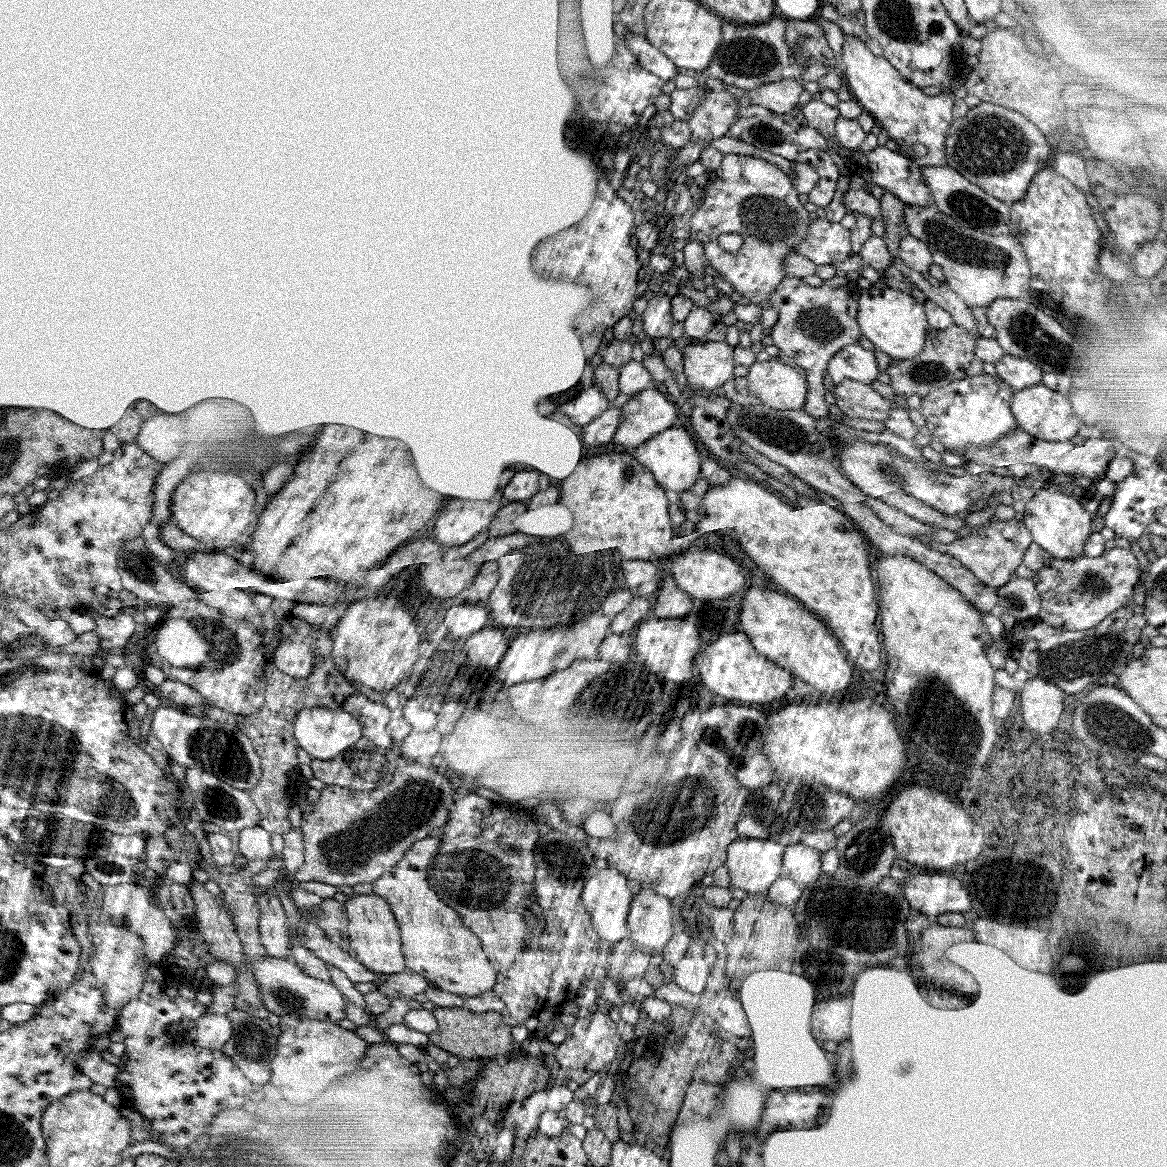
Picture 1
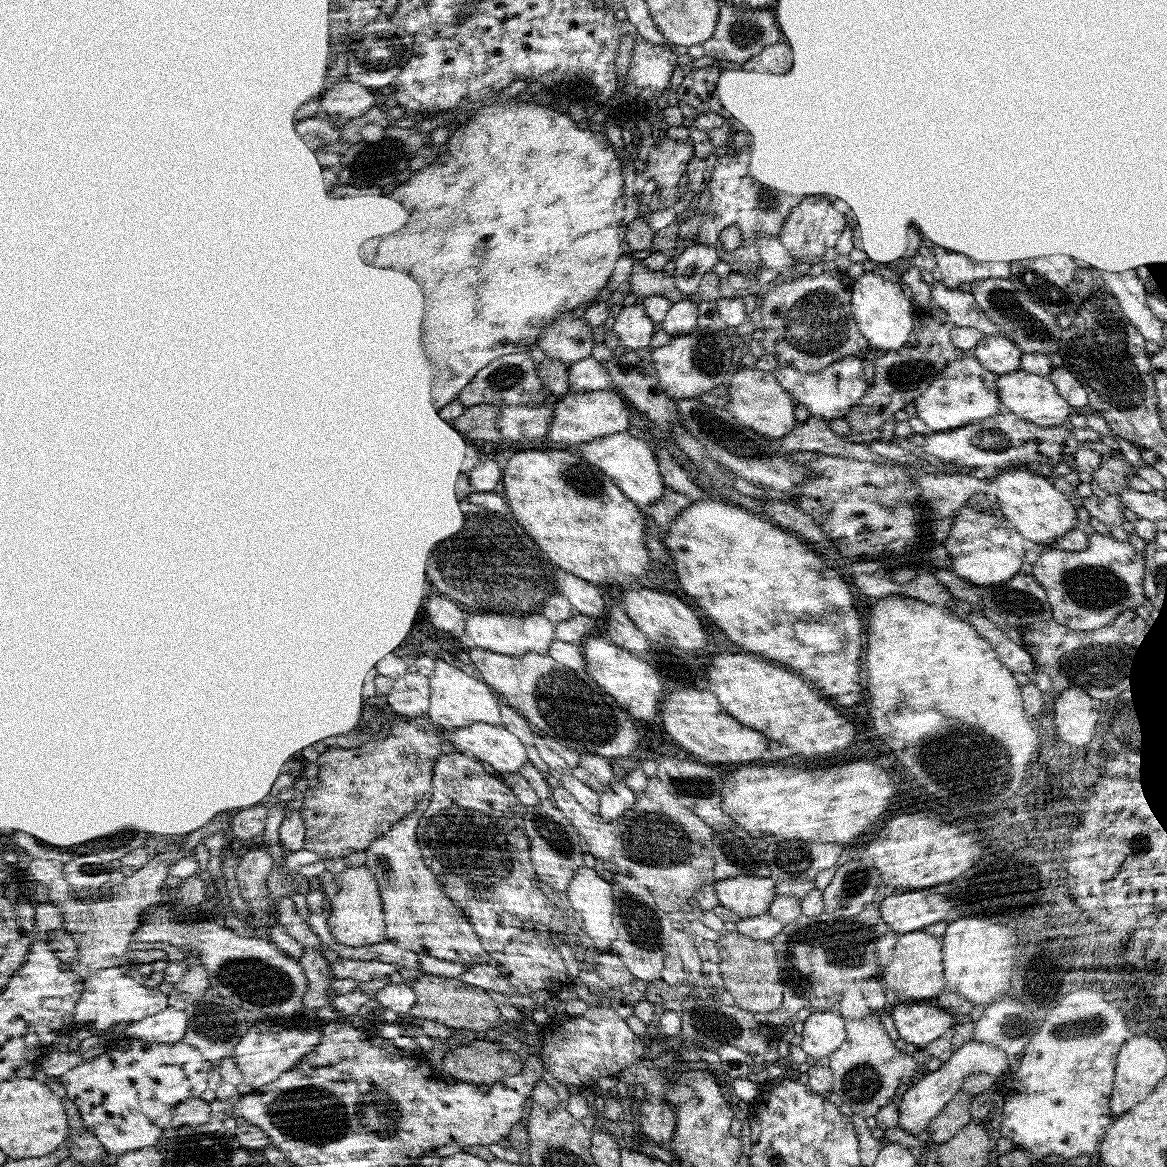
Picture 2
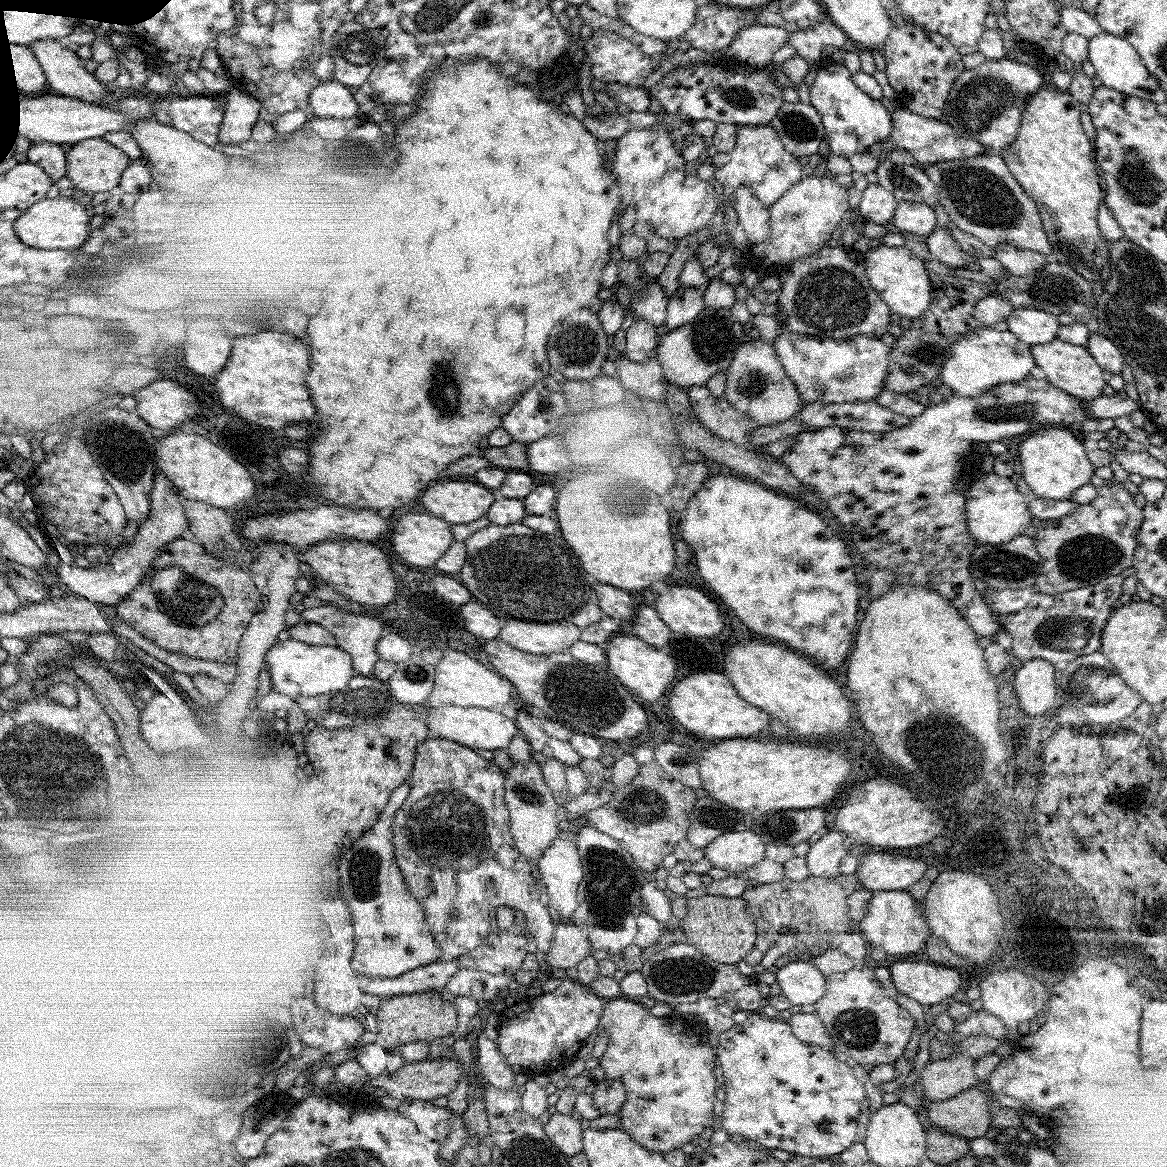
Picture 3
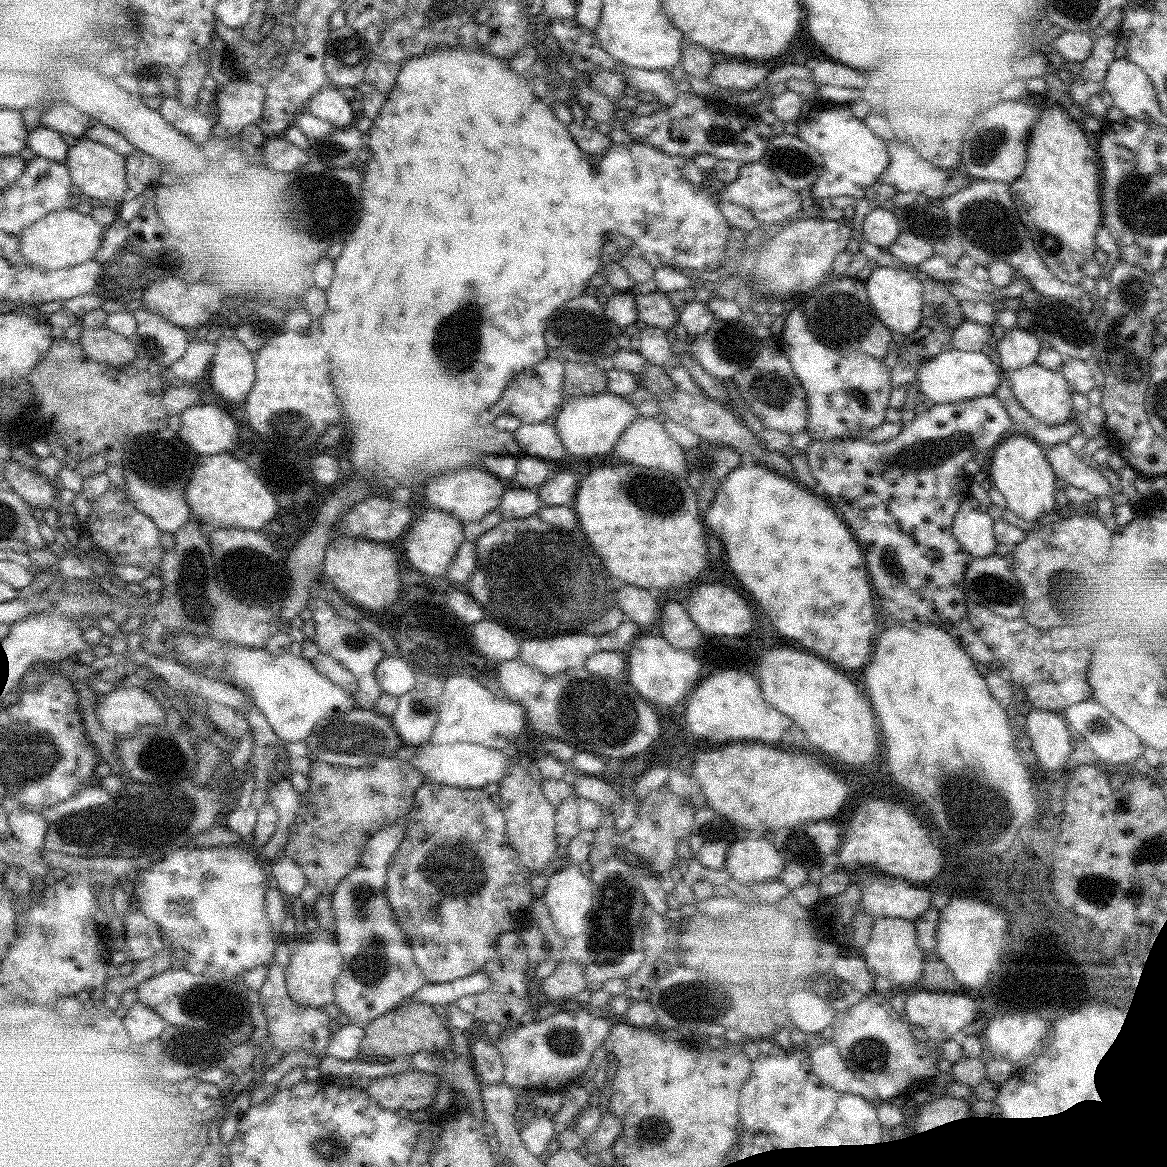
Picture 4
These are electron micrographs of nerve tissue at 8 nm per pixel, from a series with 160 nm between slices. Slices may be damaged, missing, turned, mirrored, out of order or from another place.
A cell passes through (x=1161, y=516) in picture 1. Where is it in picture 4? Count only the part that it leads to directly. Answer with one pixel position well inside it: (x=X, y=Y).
(x=1062, y=460)

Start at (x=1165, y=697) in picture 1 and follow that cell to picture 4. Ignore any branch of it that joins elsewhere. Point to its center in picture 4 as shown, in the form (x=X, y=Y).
(x=1123, y=677)

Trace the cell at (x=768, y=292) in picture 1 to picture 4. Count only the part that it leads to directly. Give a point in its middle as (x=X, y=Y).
(x=756, y=189)

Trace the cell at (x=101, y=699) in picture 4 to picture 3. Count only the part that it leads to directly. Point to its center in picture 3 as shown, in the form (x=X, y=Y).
(x=167, y=725)

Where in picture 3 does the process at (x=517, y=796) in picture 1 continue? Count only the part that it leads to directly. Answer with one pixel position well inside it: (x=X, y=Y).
(x=476, y=729)

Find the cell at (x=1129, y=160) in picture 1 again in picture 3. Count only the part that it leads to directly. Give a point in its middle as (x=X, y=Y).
(x=1119, y=66)

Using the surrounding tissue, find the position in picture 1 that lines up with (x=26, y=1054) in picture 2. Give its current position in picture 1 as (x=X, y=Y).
(x=76, y=1059)

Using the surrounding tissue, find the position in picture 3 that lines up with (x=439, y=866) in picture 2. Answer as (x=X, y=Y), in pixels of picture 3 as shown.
(x=416, y=862)

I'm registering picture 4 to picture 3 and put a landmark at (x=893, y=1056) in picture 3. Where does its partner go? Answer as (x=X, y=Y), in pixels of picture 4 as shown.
(x=906, y=1088)

